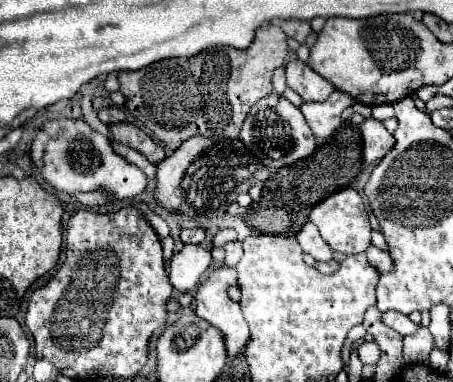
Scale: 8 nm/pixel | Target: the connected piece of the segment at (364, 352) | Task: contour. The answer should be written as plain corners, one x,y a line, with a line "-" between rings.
363,343
363,345
357,349
357,355
359,355
359,359
361,359
363,365
377,365
381,351
379,351
377,343

